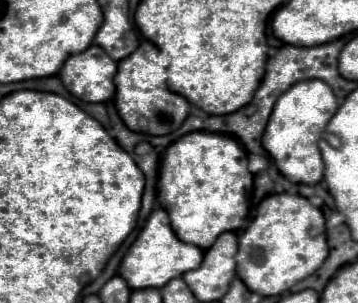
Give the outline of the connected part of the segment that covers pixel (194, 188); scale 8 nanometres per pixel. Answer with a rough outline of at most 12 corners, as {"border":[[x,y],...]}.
{"border":[[235,137],[167,147],[157,199],[181,241],[239,231],[254,175]]}

